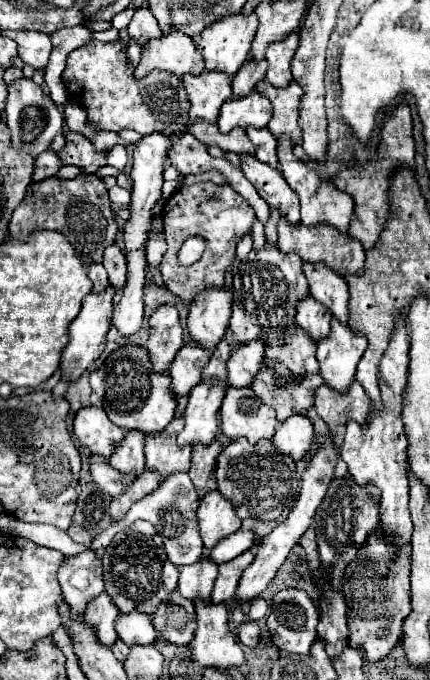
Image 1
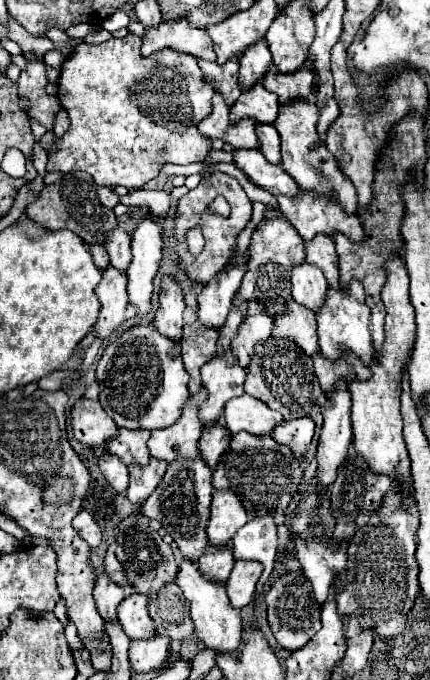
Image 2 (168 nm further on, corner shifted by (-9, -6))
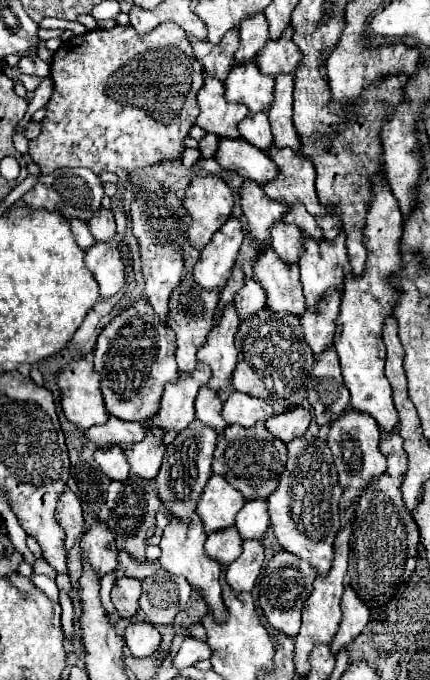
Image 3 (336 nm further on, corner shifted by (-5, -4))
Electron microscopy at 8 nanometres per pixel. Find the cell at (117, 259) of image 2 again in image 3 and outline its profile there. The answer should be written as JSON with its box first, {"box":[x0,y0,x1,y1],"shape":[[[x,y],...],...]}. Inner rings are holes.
{"box":[87,208,115,242],"shape":[[[101,208],[99,212],[95,212],[95,216],[87,224],[89,224],[89,230],[95,236],[95,240],[113,242],[113,238],[115,238],[115,220],[113,220],[113,212],[109,208]]]}

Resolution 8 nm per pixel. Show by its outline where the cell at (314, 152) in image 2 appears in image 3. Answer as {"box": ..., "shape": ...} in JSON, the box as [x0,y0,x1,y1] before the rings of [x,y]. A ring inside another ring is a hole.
{"box":[269,74,301,150],"shape":[[[287,74],[277,76],[275,98],[269,108],[269,122],[277,148],[289,146],[293,150],[299,150],[301,142],[293,126],[293,80],[295,76],[287,76]]]}

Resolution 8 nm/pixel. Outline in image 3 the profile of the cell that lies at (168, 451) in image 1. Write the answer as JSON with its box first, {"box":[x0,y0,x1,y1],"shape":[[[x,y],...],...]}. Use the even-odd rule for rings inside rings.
{"box":[151,364,211,444],"shape":[[[197,364],[193,372],[179,374],[181,376],[175,384],[167,384],[161,398],[161,408],[151,420],[155,426],[163,428],[165,444],[171,444],[175,436],[195,418],[195,396],[211,378],[211,368],[207,368],[207,364]]]}

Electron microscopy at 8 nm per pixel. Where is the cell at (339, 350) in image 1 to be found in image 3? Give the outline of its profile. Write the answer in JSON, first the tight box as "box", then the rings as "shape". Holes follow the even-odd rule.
{"box":[299,224,349,310],"shape":[[[339,224],[339,234],[333,242],[329,240],[311,240],[305,232],[303,232],[303,254],[299,258],[299,268],[301,268],[301,282],[303,282],[303,294],[307,300],[307,308],[315,310],[317,302],[321,300],[321,294],[331,288],[337,286],[339,290],[343,288],[343,280],[345,280],[345,272],[349,266],[349,256],[347,256],[347,248],[345,248],[345,236],[341,232],[341,224]]]}

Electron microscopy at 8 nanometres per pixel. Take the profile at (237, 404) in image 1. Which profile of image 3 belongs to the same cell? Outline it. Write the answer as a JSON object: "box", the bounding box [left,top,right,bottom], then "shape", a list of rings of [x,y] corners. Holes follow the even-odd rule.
{"box":[221,390,273,428],"shape":[[[237,390],[229,394],[221,410],[221,416],[227,424],[243,424],[245,428],[255,426],[257,422],[265,422],[273,414],[273,408],[265,400],[247,396]]]}

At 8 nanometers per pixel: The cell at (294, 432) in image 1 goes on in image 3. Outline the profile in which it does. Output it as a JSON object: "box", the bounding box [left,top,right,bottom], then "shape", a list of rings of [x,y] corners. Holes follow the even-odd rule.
{"box":[265,406,311,442],"shape":[[[293,406],[287,412],[271,416],[265,422],[265,426],[275,438],[279,438],[283,442],[291,442],[293,438],[303,436],[307,432],[309,422],[311,422],[311,414],[303,406]]]}

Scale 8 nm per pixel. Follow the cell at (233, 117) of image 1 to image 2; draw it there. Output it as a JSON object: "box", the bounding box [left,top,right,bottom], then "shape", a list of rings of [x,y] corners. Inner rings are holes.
{"box":[231,84,279,124],"shape":[[[261,84],[251,88],[247,94],[241,94],[239,100],[231,106],[231,122],[239,122],[243,118],[253,118],[261,124],[273,124],[279,116],[279,100],[275,94],[267,92]]]}

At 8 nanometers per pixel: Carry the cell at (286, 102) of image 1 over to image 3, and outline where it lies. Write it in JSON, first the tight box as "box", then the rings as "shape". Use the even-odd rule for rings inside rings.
{"box":[255,26,301,76],"shape":[[[289,26],[281,38],[267,40],[265,48],[259,50],[259,56],[255,56],[255,62],[259,64],[263,74],[277,76],[277,74],[293,74],[297,70],[301,52],[293,44],[291,36],[293,36],[293,32]]]}

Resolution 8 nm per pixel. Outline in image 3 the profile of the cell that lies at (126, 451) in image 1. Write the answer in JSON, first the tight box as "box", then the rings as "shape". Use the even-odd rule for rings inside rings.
{"box":[85,416,145,448],"shape":[[[109,416],[107,424],[91,426],[85,432],[85,436],[99,448],[109,448],[109,446],[127,446],[141,442],[145,438],[145,430],[139,422],[125,422]]]}

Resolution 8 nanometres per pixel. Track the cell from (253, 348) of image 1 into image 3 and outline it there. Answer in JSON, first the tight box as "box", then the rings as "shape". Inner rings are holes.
{"box":[233,278,267,320],"shape":[[[245,278],[243,288],[239,292],[235,292],[235,298],[233,298],[237,312],[243,320],[253,316],[255,312],[259,312],[265,306],[265,300],[267,300],[267,294],[263,292],[261,284],[255,282],[253,278]]]}

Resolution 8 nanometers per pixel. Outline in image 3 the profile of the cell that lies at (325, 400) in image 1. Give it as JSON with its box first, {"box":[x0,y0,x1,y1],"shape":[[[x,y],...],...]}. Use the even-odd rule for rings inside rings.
{"box":[299,292,341,356],"shape":[[[331,292],[331,296],[327,296],[327,300],[319,304],[319,312],[305,312],[303,316],[299,316],[301,326],[305,330],[305,340],[315,352],[315,356],[333,346],[339,302],[341,302],[339,292]]]}

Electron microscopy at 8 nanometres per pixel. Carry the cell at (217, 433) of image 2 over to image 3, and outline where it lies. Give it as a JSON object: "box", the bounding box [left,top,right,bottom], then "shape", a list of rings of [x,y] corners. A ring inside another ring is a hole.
{"box":[195,386,227,434],"shape":[[[203,386],[199,390],[199,396],[195,400],[195,412],[197,412],[197,418],[205,424],[211,424],[217,434],[223,434],[223,430],[227,428],[227,422],[221,418],[221,398],[217,392],[211,392],[211,388]]]}

